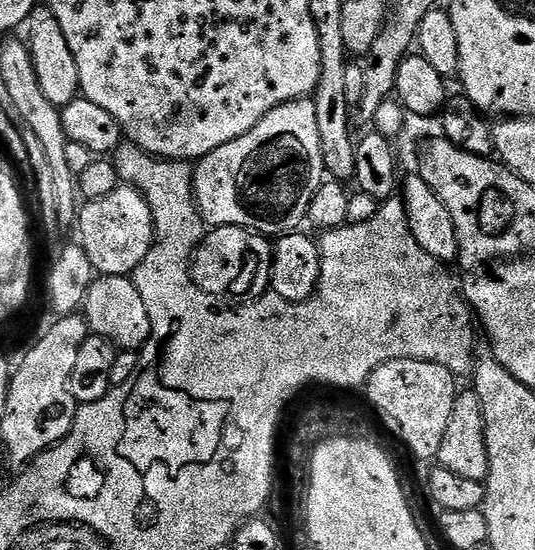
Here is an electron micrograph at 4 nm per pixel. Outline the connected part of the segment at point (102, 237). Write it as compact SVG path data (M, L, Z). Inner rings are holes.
M120 186L106 198L86 201L78 209L78 224L78 243L82 244L85 254L89 254L89 262L93 262L96 273L104 276L131 276L155 241L155 223L149 202L130 186Z

